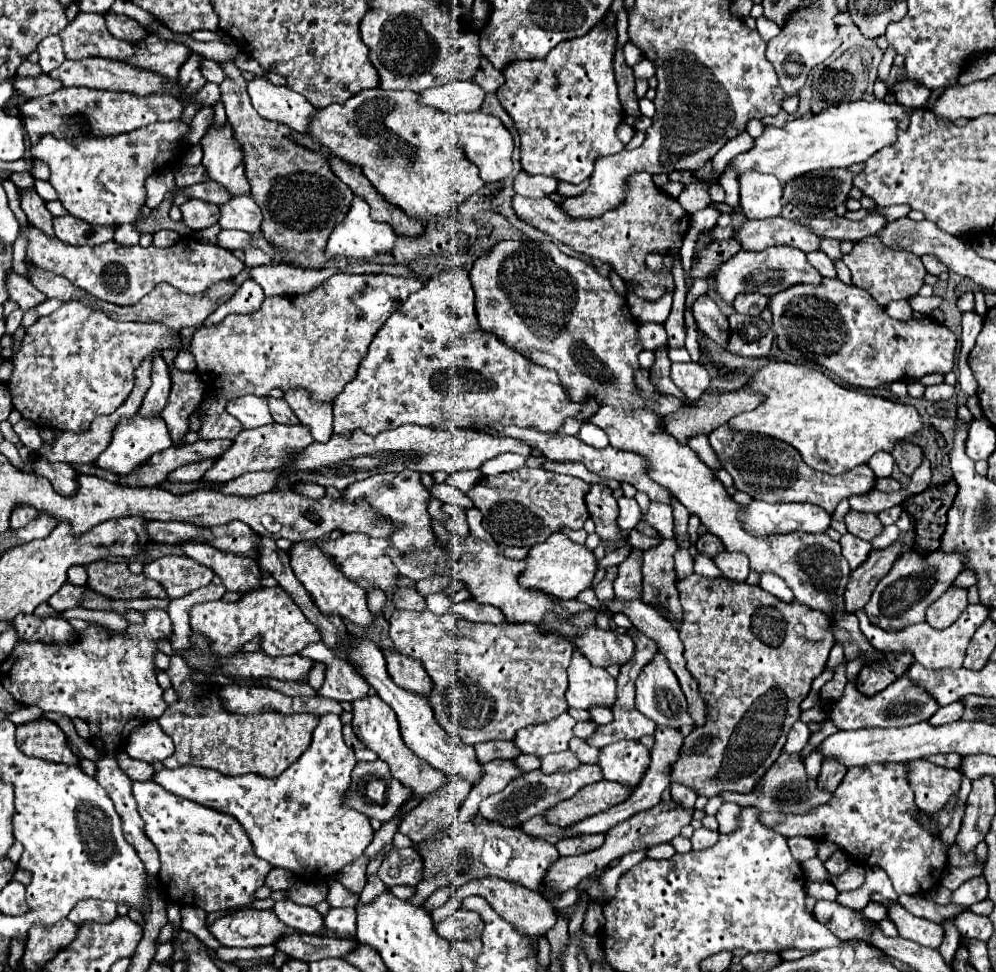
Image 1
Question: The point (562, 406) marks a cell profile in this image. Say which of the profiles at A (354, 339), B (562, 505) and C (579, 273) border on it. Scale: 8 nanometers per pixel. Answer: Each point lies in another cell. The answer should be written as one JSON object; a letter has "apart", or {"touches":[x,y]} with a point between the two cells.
{"A":{"touches":[372,340]},"B":"apart","C":{"touches":[527,356]}}

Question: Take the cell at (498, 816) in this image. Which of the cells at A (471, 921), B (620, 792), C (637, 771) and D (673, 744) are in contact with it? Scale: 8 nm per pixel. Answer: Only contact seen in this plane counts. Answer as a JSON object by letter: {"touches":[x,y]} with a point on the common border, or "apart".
{"A":"apart","B":{"touches":[572,795]},"C":{"touches":[601,771]},"D":{"touches":[528,820]}}

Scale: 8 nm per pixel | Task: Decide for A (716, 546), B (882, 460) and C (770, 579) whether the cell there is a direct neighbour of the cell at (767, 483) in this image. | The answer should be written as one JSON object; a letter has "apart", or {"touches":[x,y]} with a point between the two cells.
{"A":"apart","B":{"touches":[871,470]},"C":"apart"}

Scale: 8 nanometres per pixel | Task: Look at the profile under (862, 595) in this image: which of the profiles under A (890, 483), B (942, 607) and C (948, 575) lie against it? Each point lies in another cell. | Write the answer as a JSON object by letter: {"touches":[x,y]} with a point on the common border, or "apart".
{"A":"apart","B":"apart","C":{"touches":[880,580]}}

